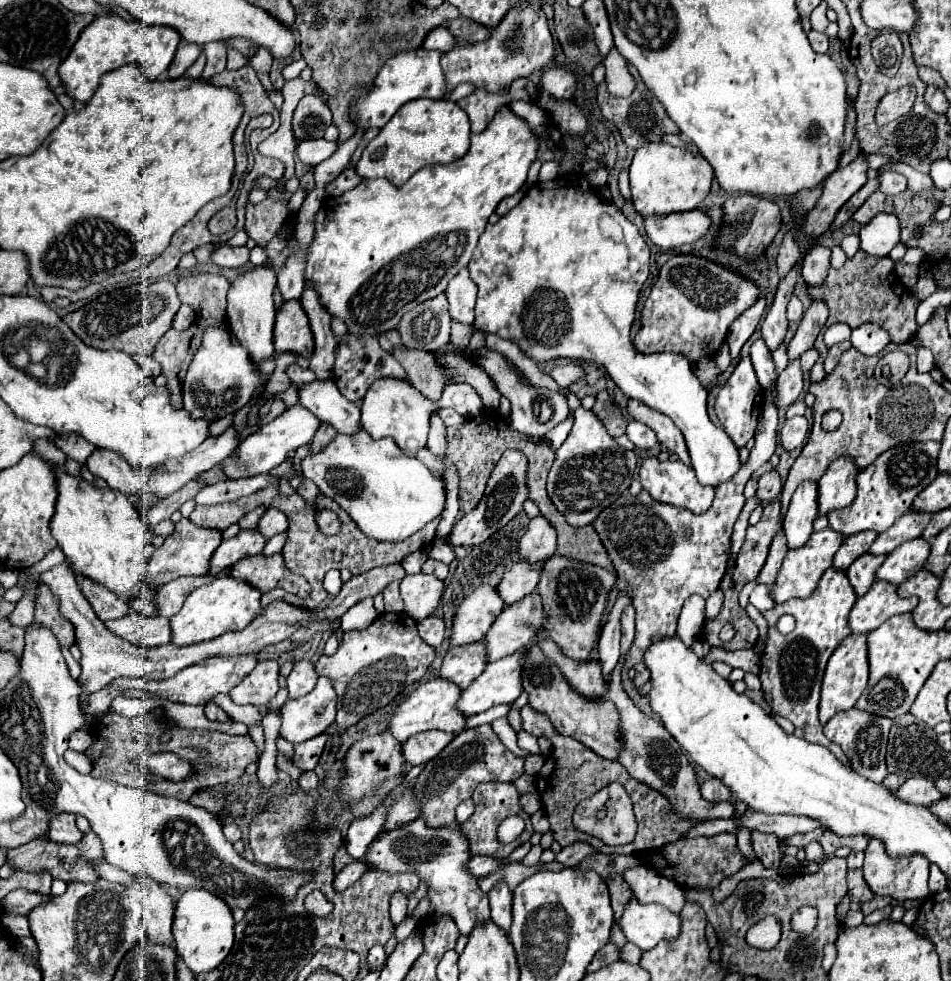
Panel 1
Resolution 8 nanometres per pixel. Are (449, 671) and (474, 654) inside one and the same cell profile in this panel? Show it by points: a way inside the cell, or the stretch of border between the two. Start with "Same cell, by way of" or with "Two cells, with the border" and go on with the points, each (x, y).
Same cell, by way of (462, 663)

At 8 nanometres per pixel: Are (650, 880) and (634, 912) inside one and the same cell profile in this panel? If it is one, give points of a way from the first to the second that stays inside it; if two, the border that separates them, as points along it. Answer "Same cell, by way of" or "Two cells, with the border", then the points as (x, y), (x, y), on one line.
Two cells, with the border (632, 898), (635, 898), (639, 903), (642, 903), (643, 905), (659, 904), (663, 907), (667, 907), (667, 909), (670, 909), (675, 913), (680, 914)

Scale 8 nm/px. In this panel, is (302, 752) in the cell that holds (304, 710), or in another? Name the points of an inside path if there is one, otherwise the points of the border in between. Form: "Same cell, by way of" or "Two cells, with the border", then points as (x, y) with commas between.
Two cells, with the border (294, 744), (304, 743), (309, 739), (313, 739), (313, 737), (318, 737), (319, 735), (322, 735), (323, 733), (327, 732)

